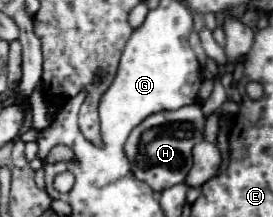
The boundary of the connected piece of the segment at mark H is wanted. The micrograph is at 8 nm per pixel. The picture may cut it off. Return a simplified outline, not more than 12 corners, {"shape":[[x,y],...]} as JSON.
{"shape":[[200,103],[146,117],[124,153],[154,191],[182,183]]}

